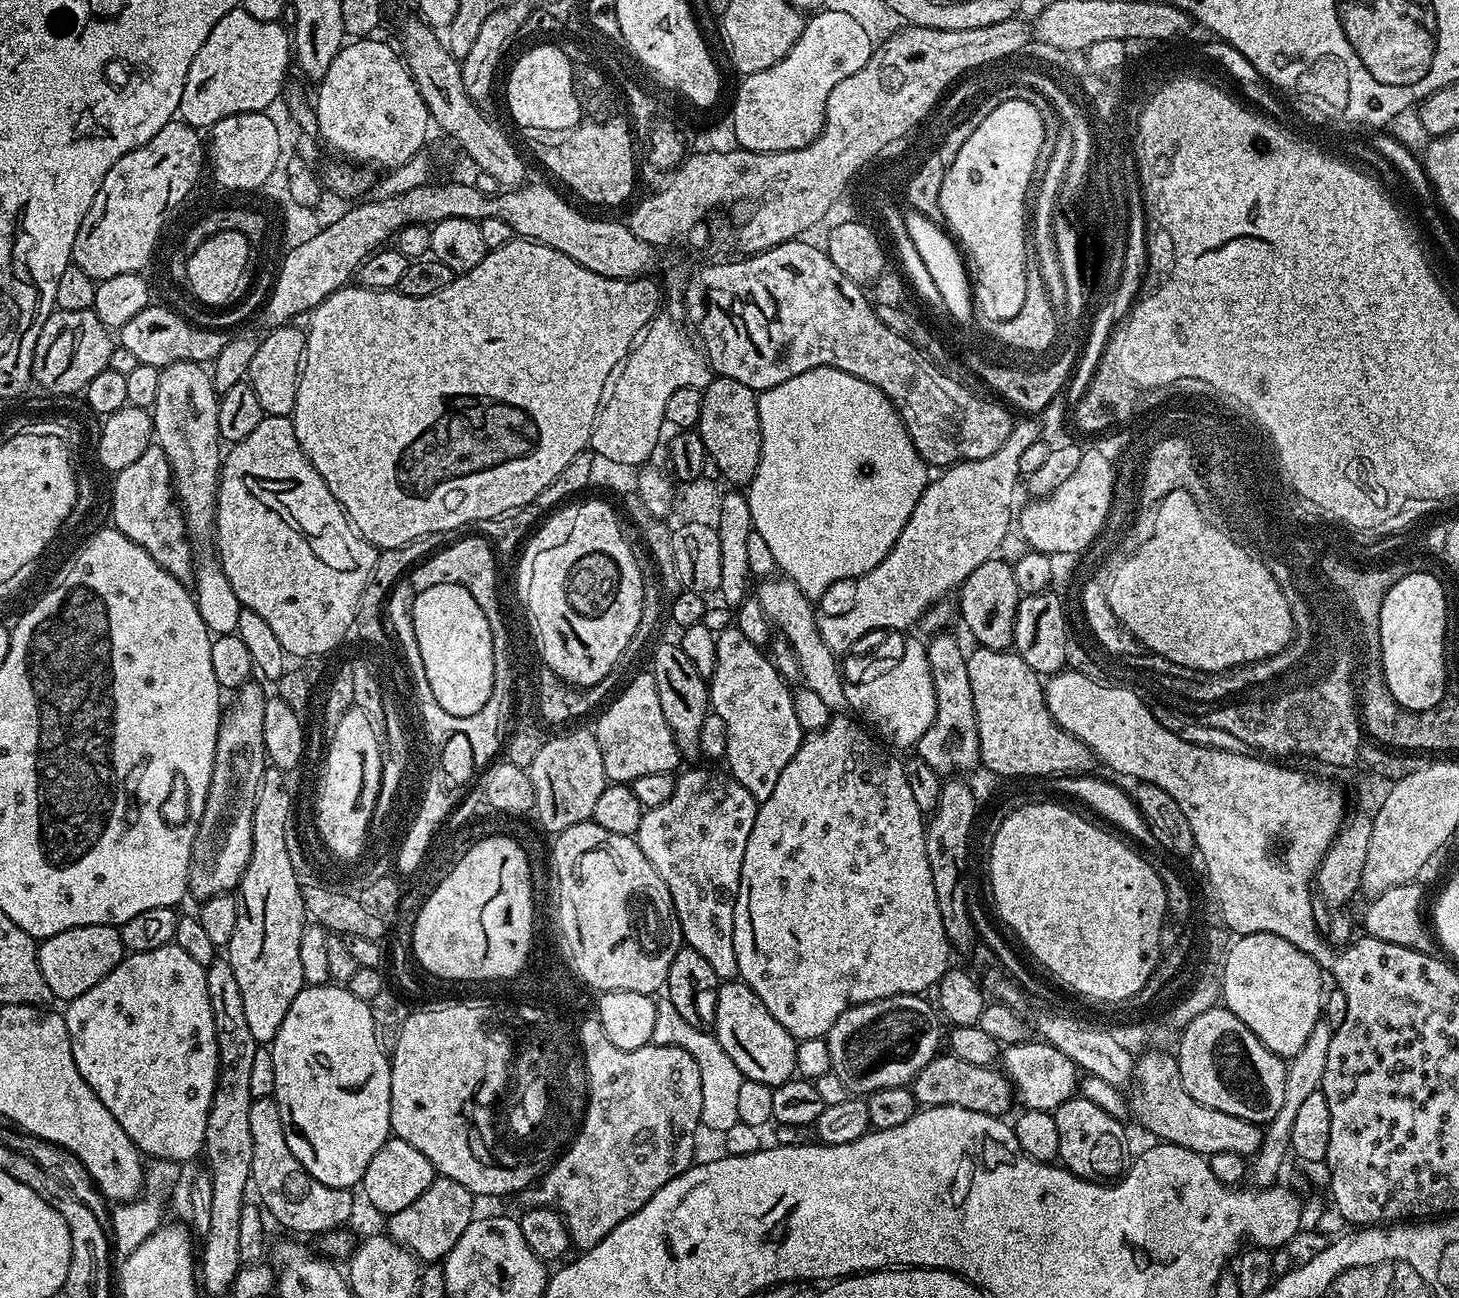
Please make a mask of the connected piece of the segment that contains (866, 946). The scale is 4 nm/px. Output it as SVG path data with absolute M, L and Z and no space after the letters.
M848 714L833 715L827 726L805 735L798 746L798 754L794 754L794 758L786 762L786 770L778 774L774 794L759 801L754 830L750 830L746 854L742 858L742 874L734 906L734 954L738 958L739 979L755 990L766 1010L770 1010L770 1014L774 1014L774 1018L778 1018L778 1022L782 1022L785 1030L795 1036L797 1041L827 1037L830 1026L834 1026L840 1015L855 1004L891 996L927 993L927 988L928 991L935 989L950 967L950 945L942 926L942 914L938 914L934 878L930 876L930 862L926 858L925 813L921 812L918 802L914 802L914 793L906 783L901 757L891 756L896 754L874 738L871 731L865 730L859 723L852 724L851 719L853 717Z

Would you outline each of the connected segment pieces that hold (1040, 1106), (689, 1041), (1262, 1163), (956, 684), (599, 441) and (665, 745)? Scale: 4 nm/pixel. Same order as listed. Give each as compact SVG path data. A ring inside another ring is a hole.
M1039 1039L1018 1044L1009 1044L1002 1052L1002 1071L1009 1080L1015 1095L1024 1103L1025 1109L1033 1108L1039 1112L1055 1113L1062 1102L1066 1102L1078 1088L1078 1067L1076 1064L1056 1050L1054 1046Z
M666 998L661 999L656 1005L656 1017L654 1018L654 1034L651 1043L662 1046L674 1046L686 1050L694 1062L698 1062L698 1070L702 1074L702 1114L700 1123L705 1129L723 1134L730 1130L738 1118L738 1089L742 1086L744 1075L734 1066L734 1058L722 1050L722 1046L716 1041L711 1031L690 1026L678 1010L674 1010L672 1003Z
M1321 1019L1314 1026L1314 1030L1310 1030L1310 1038L1306 1038L1306 1046L1302 1046L1302 1050L1298 1050L1298 1054L1294 1054L1287 1061L1286 1098L1282 1098L1282 1110L1278 1110L1278 1114L1274 1114L1274 1118L1268 1121L1264 1128L1262 1146L1259 1152L1251 1157L1248 1164L1248 1176L1255 1187L1270 1188L1279 1181L1276 1179L1280 1176L1280 1167L1284 1164L1284 1155L1287 1157L1290 1152L1290 1130L1294 1130L1294 1117L1298 1115L1298 1109L1302 1106L1302 1101L1309 1094L1321 1091L1333 1031L1334 1029Z
M945 630L937 631L936 637L927 641L928 661L930 662L930 674L934 678L934 694L936 695L936 713L934 722L926 734L914 746L919 759L925 760L934 770L941 774L968 774L972 767L980 764L980 739L978 738L978 726L976 725L976 711L974 710L974 694L970 690L970 674L968 673L968 658L965 649L960 649L960 644Z
M665 314L657 315L656 319L644 329L639 337L638 343L628 353L627 360L622 365L622 370L615 373L610 384L610 391L603 401L602 407L597 415L596 424L592 428L590 448L601 461L612 466L623 466L625 468L636 468L649 463L652 451L660 440L660 427L665 427L664 411L666 410L666 398L674 394L674 390L682 390L682 386L707 388L714 378L711 364L708 363L703 351L694 343L693 337L680 329L676 320L671 320Z
M644 670L631 680L632 677L619 689L615 699L599 713L600 721L594 724L607 779L627 785L645 774L675 773L681 767L679 764L682 764L674 734L670 726L666 726L666 714L662 714L662 702L658 702L658 686L651 671Z

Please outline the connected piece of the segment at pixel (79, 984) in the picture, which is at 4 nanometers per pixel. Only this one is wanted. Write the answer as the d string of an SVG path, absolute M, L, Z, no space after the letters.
M110 924L78 926L43 937L39 941L36 953L46 986L50 986L57 1001L60 999L64 1000L63 1002L70 1002L86 994L86 990L98 986L98 982L109 976L125 955L119 927Z

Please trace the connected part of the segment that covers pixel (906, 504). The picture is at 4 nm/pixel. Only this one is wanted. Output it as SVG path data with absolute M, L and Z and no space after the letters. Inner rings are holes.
M837 368L806 370L802 374L798 374L798 378L790 378L778 386L759 393L756 405L760 423L760 461L751 484L746 488L752 515L752 527L762 534L763 540L770 546L770 551L776 559L777 569L787 579L796 583L802 594L816 602L819 601L822 594L826 594L826 590L830 586L834 586L834 582L854 580L870 570L874 570L874 566L878 566L878 562L882 562L882 558L886 558L886 554L890 554L890 550L894 546L894 542L898 542L910 514L914 514L914 506L918 506L918 498L922 498L925 488L930 483L930 475L928 476L930 468L918 454L902 418L897 414L896 407L892 405L888 395L878 386L874 386L854 374L846 374Z

